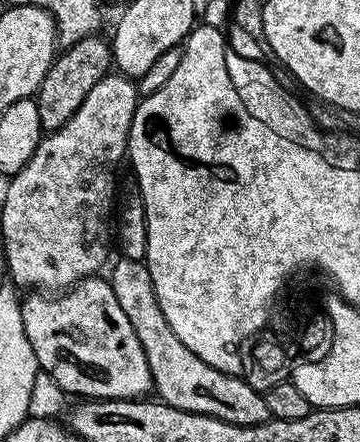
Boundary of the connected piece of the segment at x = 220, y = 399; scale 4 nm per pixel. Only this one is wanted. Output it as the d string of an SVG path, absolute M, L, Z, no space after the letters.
M118 257L116 261L112 263L114 266L111 275L115 300L119 300L119 308L127 312L127 320L131 320L135 336L139 336L139 344L143 344L156 397L180 410L206 414L231 424L254 426L270 421L264 393L251 388L244 377L224 374L211 368L211 364L203 364L203 360L199 360L199 356L195 356L195 352L191 352L191 348L187 348L183 340L179 340L179 336L171 332L171 324L167 324L159 308L155 284L151 284L151 272L145 267L144 261L122 257Z

